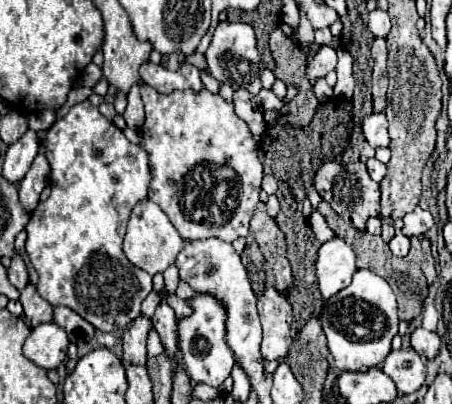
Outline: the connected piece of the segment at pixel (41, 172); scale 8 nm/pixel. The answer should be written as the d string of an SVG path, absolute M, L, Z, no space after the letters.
M38 154L34 158L32 168L28 170L26 178L20 182L20 204L24 210L32 212L36 208L40 192L44 190L44 186L48 182L48 176L50 176L50 164L42 154Z

